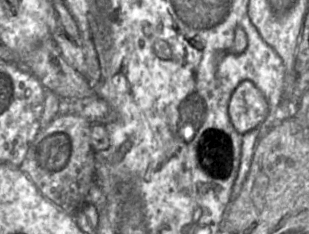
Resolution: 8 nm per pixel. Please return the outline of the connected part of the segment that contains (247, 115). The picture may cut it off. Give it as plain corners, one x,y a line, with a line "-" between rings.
245,80
233,91
229,101
228,113
236,131
244,134
266,119
269,105
255,84

